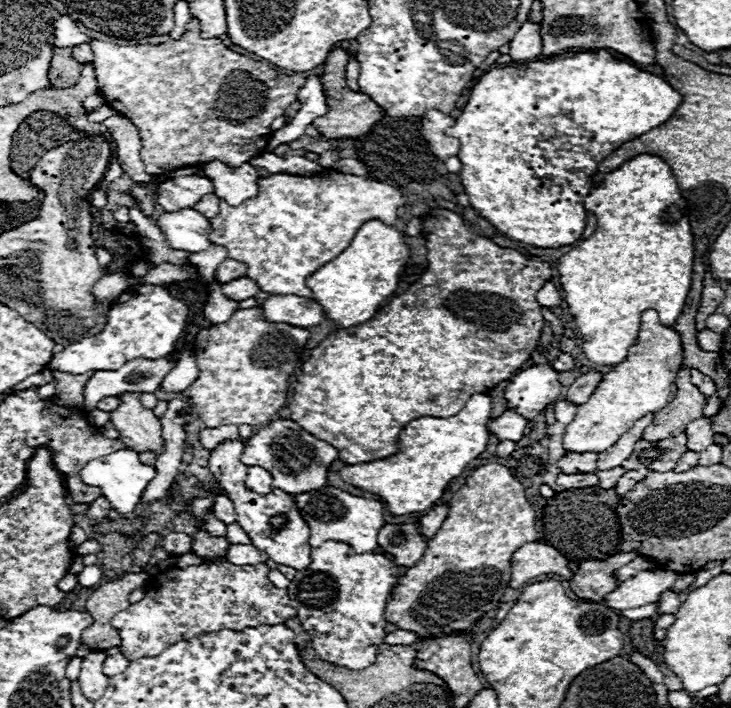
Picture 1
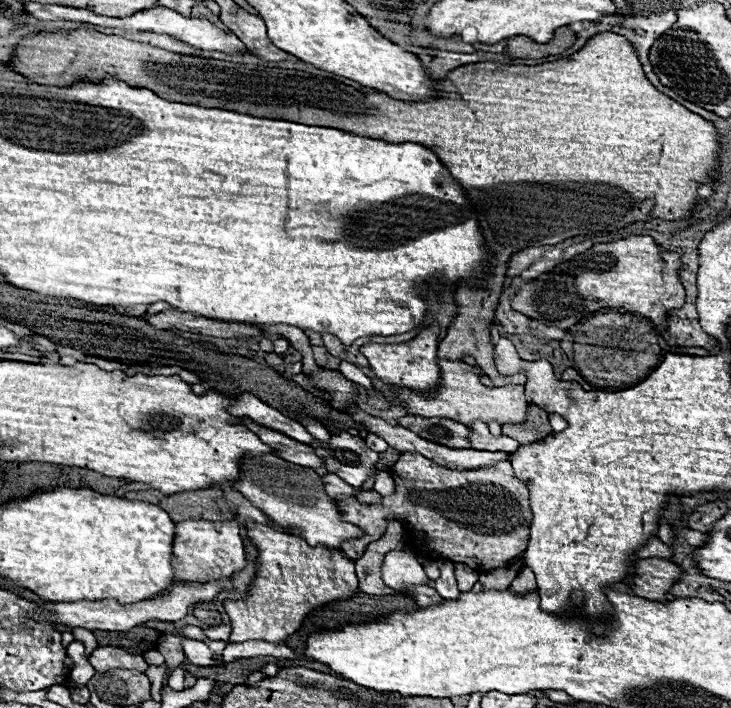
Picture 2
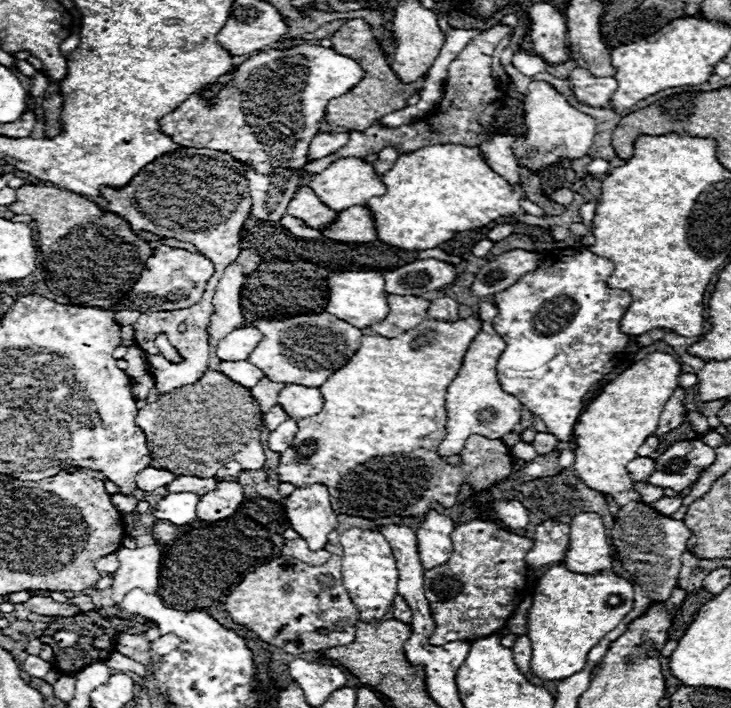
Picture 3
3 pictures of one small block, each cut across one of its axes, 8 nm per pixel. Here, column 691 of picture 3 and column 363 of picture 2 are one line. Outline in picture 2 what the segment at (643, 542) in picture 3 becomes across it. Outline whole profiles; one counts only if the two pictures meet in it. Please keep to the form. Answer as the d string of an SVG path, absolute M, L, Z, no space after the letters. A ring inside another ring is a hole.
M246 456L242 460L242 476L234 484L238 492L268 514L278 526L288 532L296 532L312 548L326 546L334 552L342 552L342 542L364 536L362 528L342 520L342 512L324 490L322 476L318 476L312 468L286 462L278 456Z

